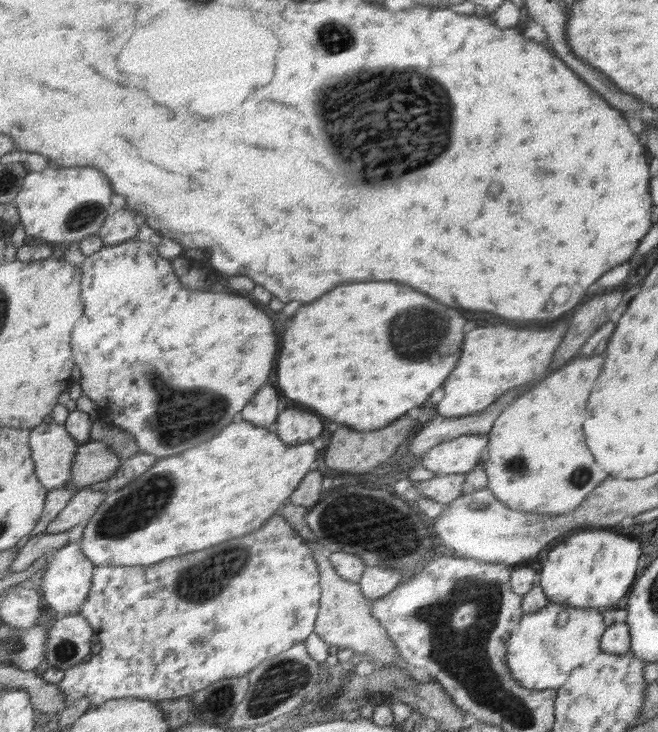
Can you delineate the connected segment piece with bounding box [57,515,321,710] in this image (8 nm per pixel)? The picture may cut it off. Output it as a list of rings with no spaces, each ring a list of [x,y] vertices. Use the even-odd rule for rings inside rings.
[[[275,515],[268,521],[268,526],[264,530],[256,530],[252,534],[246,534],[244,538],[224,542],[220,546],[208,548],[195,553],[180,555],[179,557],[169,558],[167,561],[159,562],[150,566],[99,566],[95,570],[95,586],[93,586],[91,596],[82,609],[78,609],[72,615],[82,615],[88,618],[92,628],[98,632],[100,644],[103,650],[92,657],[87,663],[79,664],[70,670],[67,670],[67,676],[63,682],[57,686],[60,691],[64,691],[67,696],[67,706],[74,706],[81,700],[89,698],[91,707],[89,710],[96,710],[99,706],[105,705],[108,701],[114,699],[123,699],[138,697],[151,701],[160,701],[167,699],[177,699],[180,696],[190,696],[206,690],[208,686],[224,680],[224,678],[243,677],[248,672],[268,658],[278,656],[292,648],[298,642],[307,641],[314,633],[315,621],[319,610],[319,600],[321,597],[321,586],[319,585],[320,571],[312,554],[310,547],[302,544],[302,537],[298,536],[294,529],[286,524],[284,517]]]

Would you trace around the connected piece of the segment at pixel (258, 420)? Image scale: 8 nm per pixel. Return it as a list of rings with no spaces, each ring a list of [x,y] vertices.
[[[264,386],[264,390],[260,390],[260,394],[256,394],[256,402],[252,402],[252,406],[248,406],[248,410],[241,412],[240,420],[268,428],[276,422],[277,416],[281,412],[279,405],[278,392],[272,386]]]

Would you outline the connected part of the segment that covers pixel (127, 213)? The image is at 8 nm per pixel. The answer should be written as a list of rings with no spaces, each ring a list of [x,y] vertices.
[[[124,209],[112,214],[108,222],[99,232],[106,245],[117,245],[139,236],[142,226],[136,224],[138,212],[133,209]]]

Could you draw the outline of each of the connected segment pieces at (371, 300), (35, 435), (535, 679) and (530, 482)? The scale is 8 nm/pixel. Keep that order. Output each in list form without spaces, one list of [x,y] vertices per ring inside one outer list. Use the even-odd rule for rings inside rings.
[[[354,282],[354,284],[338,286],[336,290],[332,290],[332,294],[324,294],[324,298],[320,298],[320,302],[304,304],[300,308],[300,312],[296,312],[296,316],[290,320],[290,328],[284,332],[284,354],[280,354],[280,366],[276,370],[278,372],[278,388],[282,390],[282,394],[286,398],[310,406],[318,414],[322,414],[325,418],[328,416],[334,422],[348,424],[354,430],[362,430],[362,432],[380,430],[384,426],[392,424],[394,420],[398,420],[400,416],[404,416],[408,410],[424,404],[426,398],[432,394],[432,390],[440,388],[444,382],[448,381],[448,376],[456,368],[456,362],[458,362],[460,352],[462,352],[462,342],[464,342],[464,330],[462,328],[464,328],[464,324],[466,324],[466,318],[458,310],[450,310],[448,306],[436,302],[434,298],[426,296],[424,292],[408,288],[406,284],[398,284],[398,282]]]
[[[51,423],[32,429],[31,445],[37,464],[37,474],[49,491],[64,488],[73,480],[72,464],[68,464],[68,442],[52,436]]]
[[[548,603],[543,610],[524,614],[506,646],[507,665],[512,678],[526,690],[558,689],[567,683],[575,669],[594,661],[600,652],[600,636],[606,630],[601,610],[572,608],[562,603]],[[566,612],[568,620],[558,624],[558,616]]]
[[[578,356],[568,366],[556,370],[552,376],[544,378],[538,386],[524,396],[518,398],[508,410],[492,425],[488,433],[489,444],[483,460],[484,472],[487,474],[487,488],[495,497],[519,511],[529,511],[534,514],[564,514],[578,509],[584,498],[592,490],[607,480],[606,472],[596,464],[590,450],[584,444],[582,424],[584,424],[584,408],[590,396],[590,390],[602,370],[604,356]]]

